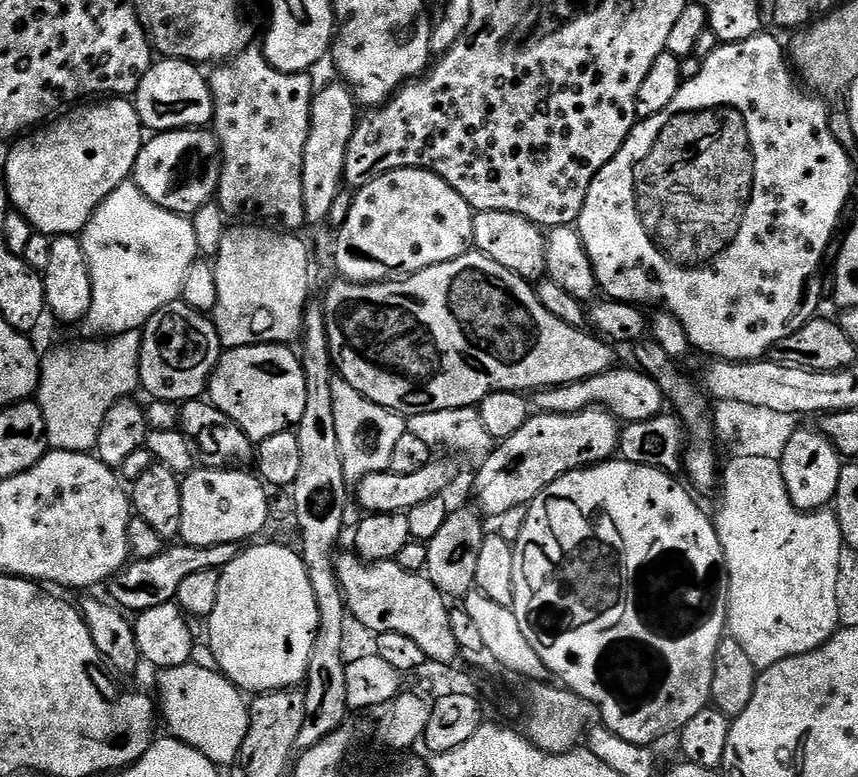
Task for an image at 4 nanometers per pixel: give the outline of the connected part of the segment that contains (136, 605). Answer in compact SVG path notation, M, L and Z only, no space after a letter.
M183 542L173 543L171 546L165 547L164 552L158 558L133 559L125 564L123 570L117 572L110 581L113 596L111 599L128 614L154 610L154 606L166 606L175 601L178 586L182 586L186 577L201 570L219 572L221 568L230 566L230 562L234 562L237 551L237 545L234 544L190 546Z

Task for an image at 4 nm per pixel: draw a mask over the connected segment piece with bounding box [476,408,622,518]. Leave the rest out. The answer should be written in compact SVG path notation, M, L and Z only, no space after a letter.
M603 408L574 414L532 414L517 433L499 441L476 472L476 500L485 517L498 518L514 506L527 506L567 472L613 459L620 447L621 421Z

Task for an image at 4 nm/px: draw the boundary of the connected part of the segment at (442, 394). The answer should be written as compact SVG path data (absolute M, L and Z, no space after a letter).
M470 250L465 256L459 256L450 262L430 266L426 270L416 272L413 276L405 276L402 280L384 280L380 284L356 284L352 280L343 278L337 281L337 284L322 297L335 371L343 383L354 386L359 396L370 398L370 402L388 408L392 412L399 412L405 418L418 414L430 414L432 411L473 407L496 391L524 394L528 392L527 388L532 388L531 390L556 388L559 384L578 382L602 374L614 364L612 360L614 348L609 341L597 338L591 331L584 328L566 326L561 320L554 318L554 314L550 314L550 310L546 310L546 306L538 302L535 287L529 281L506 270L506 266L498 266L498 262L494 262L489 256L483 256L481 252L475 250Z

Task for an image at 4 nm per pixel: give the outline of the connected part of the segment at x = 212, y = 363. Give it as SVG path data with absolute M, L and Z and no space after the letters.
M177 302L168 304L154 318L150 318L142 329L142 350L140 351L140 382L143 391L149 392L149 397L158 400L198 400L207 393L208 377L216 369L220 361L222 345L216 325L205 313L195 312L188 304Z

